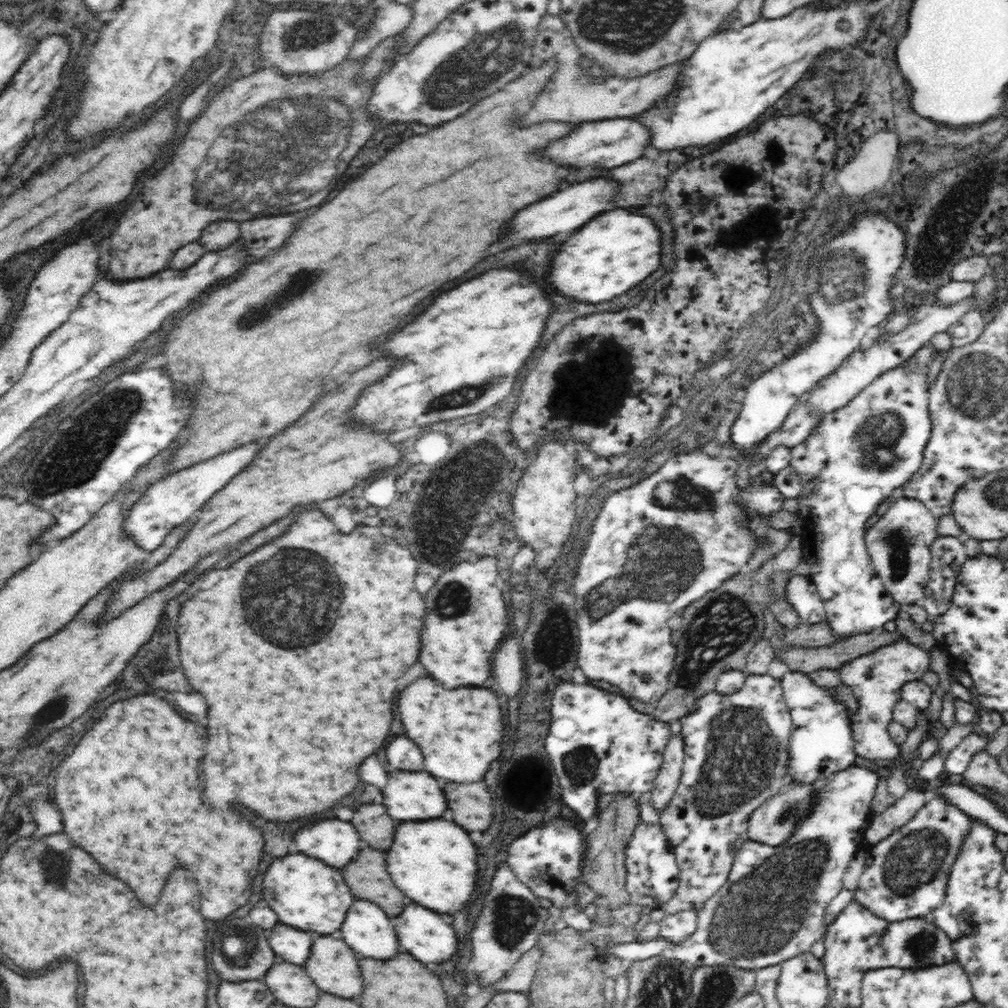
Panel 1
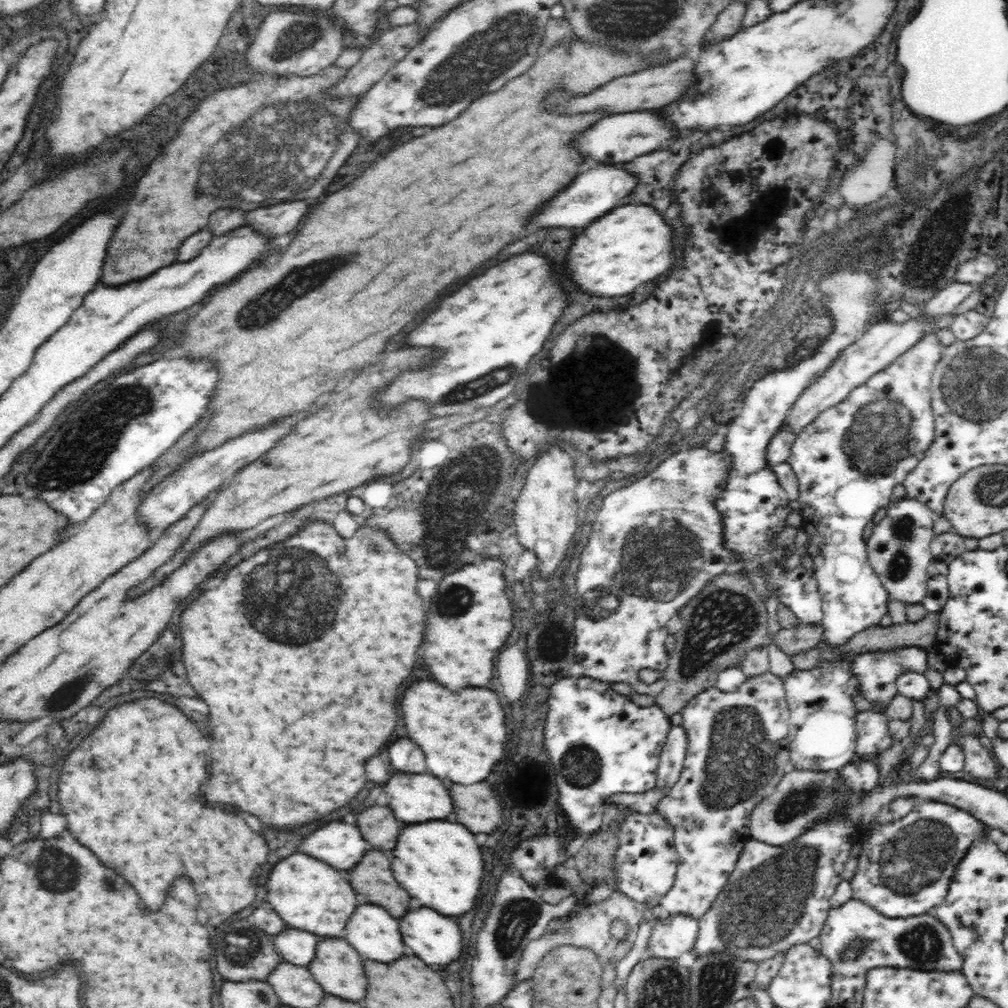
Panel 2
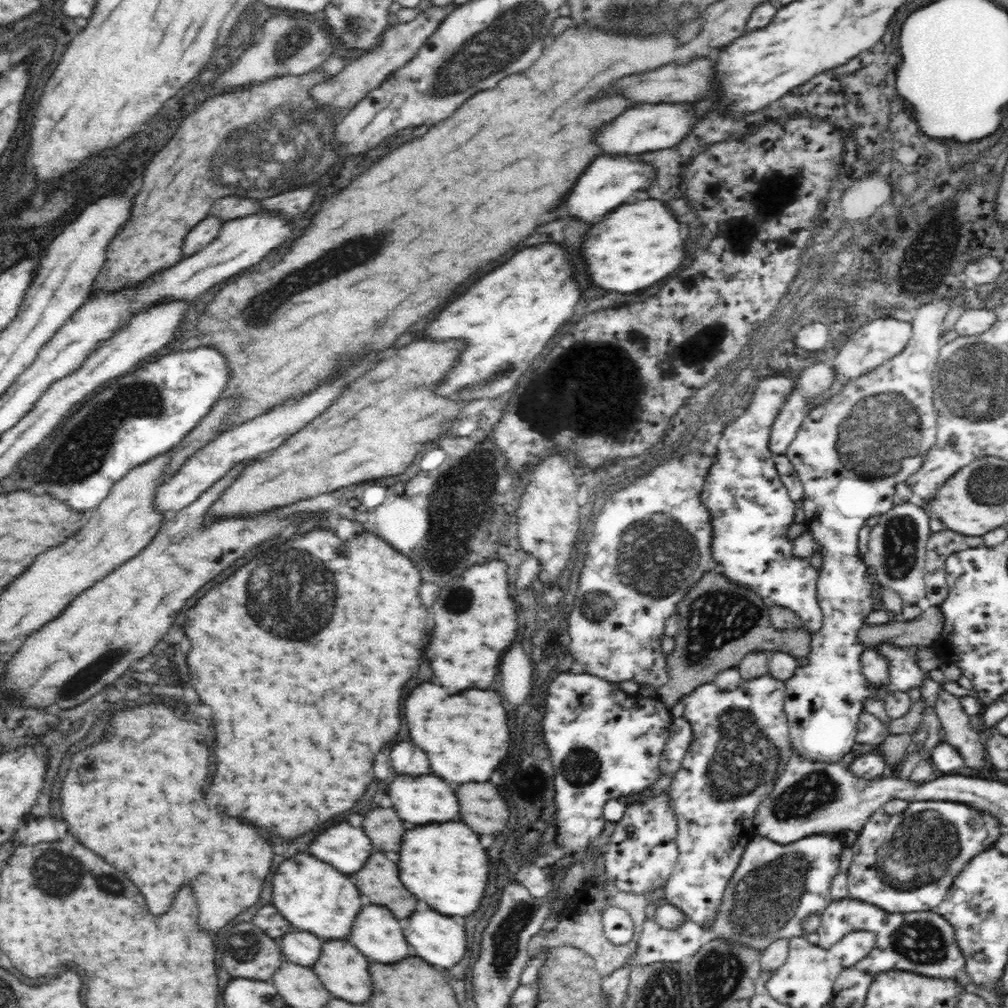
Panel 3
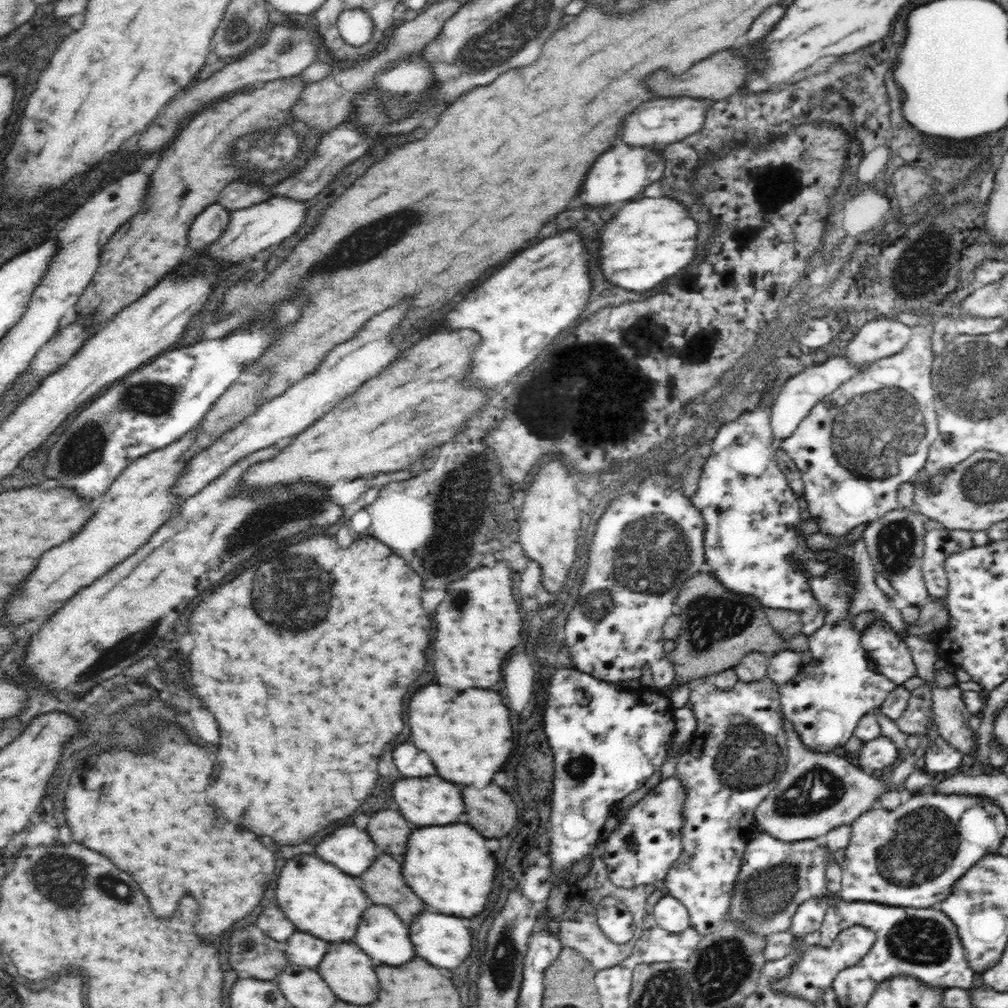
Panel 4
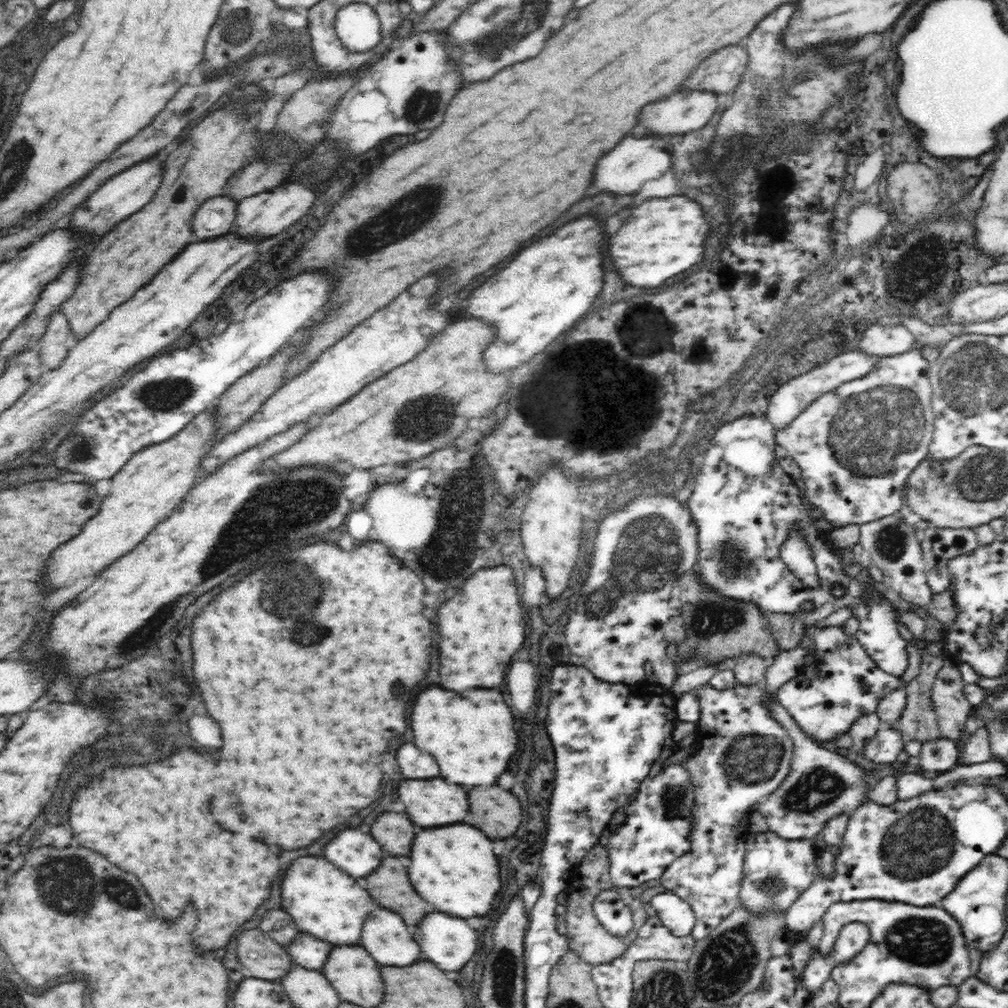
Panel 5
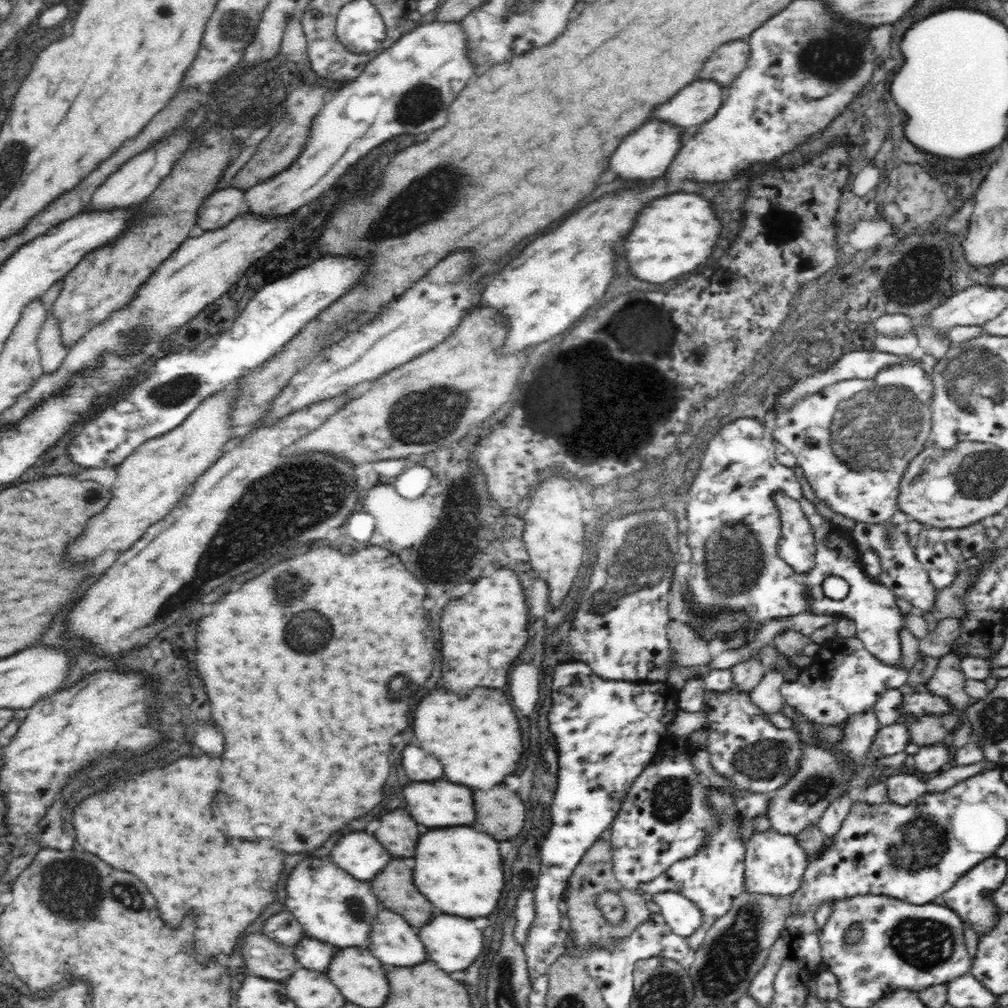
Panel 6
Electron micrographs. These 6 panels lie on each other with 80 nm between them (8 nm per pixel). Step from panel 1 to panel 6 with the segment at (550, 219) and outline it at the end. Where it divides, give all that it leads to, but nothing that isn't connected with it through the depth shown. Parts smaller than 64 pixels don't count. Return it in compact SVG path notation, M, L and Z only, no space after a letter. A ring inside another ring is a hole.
M648 122L628 138L624 138L624 146L616 150L616 158L612 158L612 166L608 166L608 172L614 178L622 178L624 182L636 182L636 178L656 178L656 174L664 174L668 170L668 162L678 154L680 150L680 136L683 130L678 126L671 126L665 122Z

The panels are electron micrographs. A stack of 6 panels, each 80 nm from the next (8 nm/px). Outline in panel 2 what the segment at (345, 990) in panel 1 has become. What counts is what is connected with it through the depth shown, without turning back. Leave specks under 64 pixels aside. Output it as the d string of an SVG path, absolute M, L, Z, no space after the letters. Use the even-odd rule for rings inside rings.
M320 940L316 962L312 962L308 968L328 994L340 996L344 1000L360 1000L366 994L368 980L364 976L362 960L358 952L344 940Z

